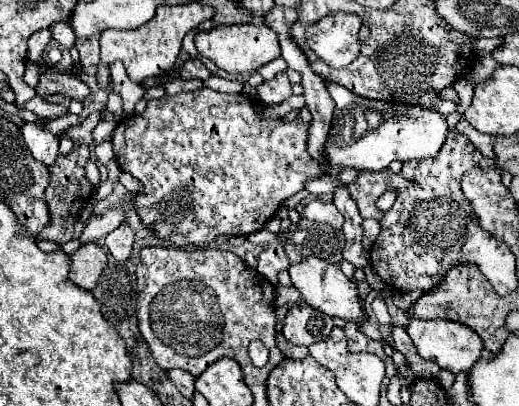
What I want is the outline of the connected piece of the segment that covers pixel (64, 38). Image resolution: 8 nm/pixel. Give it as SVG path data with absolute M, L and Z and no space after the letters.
M57 21L57 23L53 23L53 25L49 27L49 31L53 33L53 39L55 39L57 43L61 43L61 45L67 47L67 49L73 47L75 39L73 39L73 33L69 31L69 25L67 25L65 21Z

